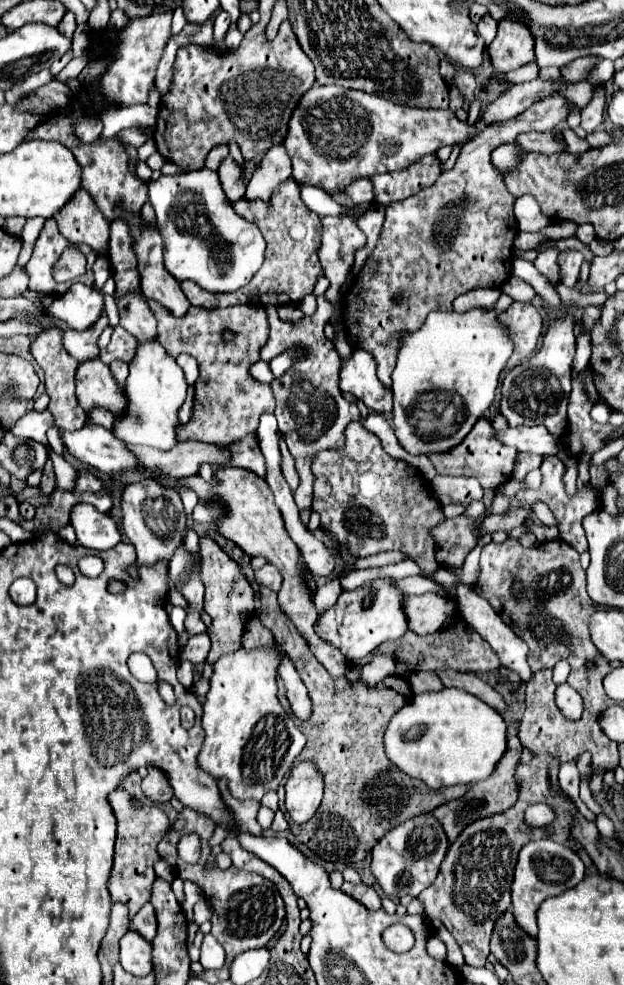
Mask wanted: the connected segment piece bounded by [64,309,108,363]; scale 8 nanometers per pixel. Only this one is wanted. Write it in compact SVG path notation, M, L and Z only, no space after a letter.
M106 309L102 311L100 319L94 323L94 327L86 329L86 331L74 331L74 329L66 329L64 331L64 349L78 361L88 361L88 359L94 359L98 357L98 337L100 333L108 327L108 315L106 315Z

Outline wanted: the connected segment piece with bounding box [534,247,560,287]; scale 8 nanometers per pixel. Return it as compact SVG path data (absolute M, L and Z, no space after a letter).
M550 247L550 249L540 251L540 255L534 261L534 265L538 267L538 271L544 273L554 287L560 283L558 281L558 263L556 263L556 259L558 259L558 249Z

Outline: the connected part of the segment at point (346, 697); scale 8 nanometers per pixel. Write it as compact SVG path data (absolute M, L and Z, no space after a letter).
M260 587L260 601L260 621L274 633L274 639L278 639L276 643L294 663L312 699L312 717L298 723L298 729L306 735L306 747L298 759L314 761L326 781L324 799L316 815L302 825L292 823L285 809L285 781L278 787L279 809L284 812L292 827L292 835L300 843L304 843L322 861L358 865L364 861L376 841L382 839L390 829L398 827L406 819L430 813L440 803L459 799L467 792L467 785L455 785L438 791L428 789L422 781L408 777L386 759L382 747L382 735L386 731L384 727L394 711L398 711L412 695L402 677L386 677L372 689L368 689L366 683L352 685L344 675L332 677L310 653L308 643L298 635L296 627L286 619L286 615L282 615L276 593Z

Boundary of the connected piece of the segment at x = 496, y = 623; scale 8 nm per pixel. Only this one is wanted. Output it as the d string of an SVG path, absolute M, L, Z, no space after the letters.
M458 584L456 597L458 597L458 607L460 607L460 611L462 611L462 617L492 645L492 649L498 653L502 665L508 667L510 671L516 671L516 673L522 677L522 681L528 681L528 679L532 677L532 671L528 669L527 665L528 645L510 629L510 625L506 625L506 623L502 621L502 617L492 609L492 605L490 605L484 597L480 597L472 587Z

